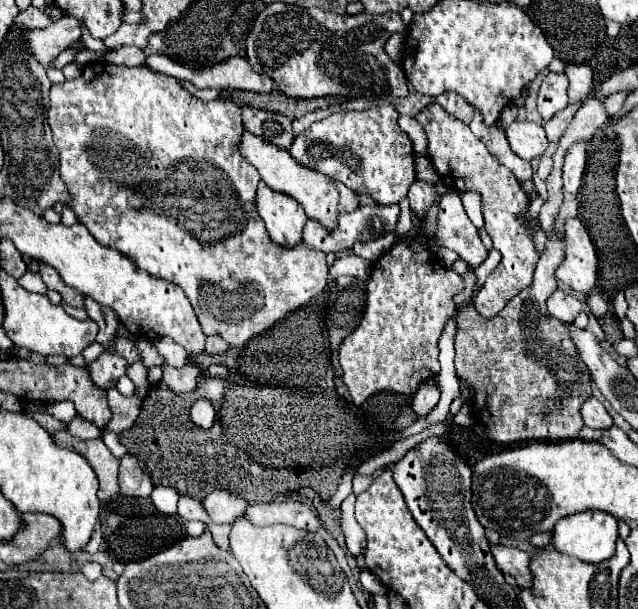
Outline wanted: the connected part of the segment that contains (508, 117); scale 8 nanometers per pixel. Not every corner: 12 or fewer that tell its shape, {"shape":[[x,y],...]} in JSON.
{"shape":[[512,102],[504,108],[500,120],[500,128],[508,128],[516,116],[518,106]]}

